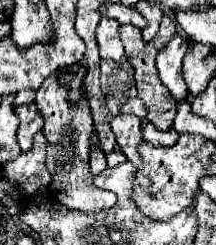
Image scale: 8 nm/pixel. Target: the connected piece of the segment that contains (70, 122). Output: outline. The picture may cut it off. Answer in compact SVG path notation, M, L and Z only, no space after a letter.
M53 74L37 90L35 104L45 118L45 126L43 126L47 138L45 164L53 176L49 190L55 196L55 200L59 200L67 208L75 208L85 214L95 214L111 208L115 204L115 194L95 188L95 184L91 184L93 174L89 170L89 136L93 134L93 122L91 122L91 110L87 100L83 98L77 108L71 108L67 104L67 90L57 84L57 78Z

